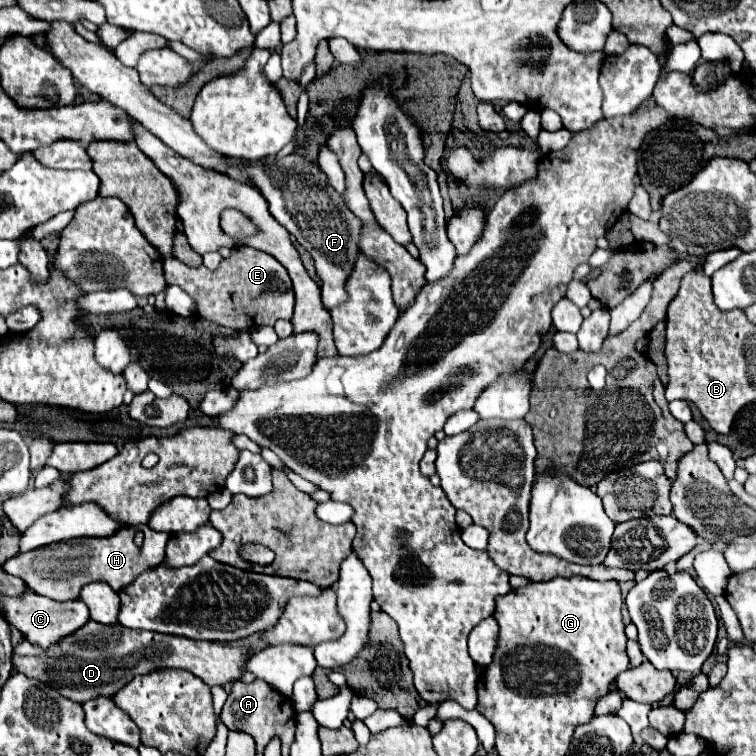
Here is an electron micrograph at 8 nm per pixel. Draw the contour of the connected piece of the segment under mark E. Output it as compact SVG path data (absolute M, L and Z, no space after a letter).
M234 247L230 259L234 261L232 267L228 267L228 275L234 281L232 287L226 287L222 281L216 279L220 273L214 273L204 265L188 267L176 257L164 259L166 283L178 285L188 295L192 295L200 317L224 327L236 327L236 331L260 325L274 325L278 319L292 317L294 311L292 281L288 277L288 271L272 255L252 247Z

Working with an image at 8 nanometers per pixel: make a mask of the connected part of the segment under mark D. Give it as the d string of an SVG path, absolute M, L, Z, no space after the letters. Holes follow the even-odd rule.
M88 621L84 627L80 627L80 631L74 631L72 635L60 639L60 643L54 643L48 649L36 647L34 643L28 643L22 637L14 647L12 665L18 673L24 673L32 679L40 679L48 683L66 699L84 703L100 695L112 697L136 675L144 675L156 669L186 669L198 675L210 687L226 685L230 681L240 679L248 657L250 657L250 651L232 647L226 643L194 641L194 639L178 637L178 635L132 631L128 627L120 627L118 623L102 625L96 621ZM156 659L162 659L162 663L154 663Z

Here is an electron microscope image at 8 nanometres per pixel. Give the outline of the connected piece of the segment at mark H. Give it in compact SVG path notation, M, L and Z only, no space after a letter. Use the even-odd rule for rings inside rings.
M148 525L122 527L122 531L116 531L116 535L110 535L108 539L70 539L68 543L52 543L48 547L16 555L8 559L2 569L14 577L24 579L28 589L40 595L56 601L70 601L78 599L80 589L94 581L106 581L114 591L120 591L120 587L128 587L128 583L132 583L136 575L162 563L168 539L170 533L152 531ZM138 529L144 533L144 541L140 547L134 543L134 535Z

